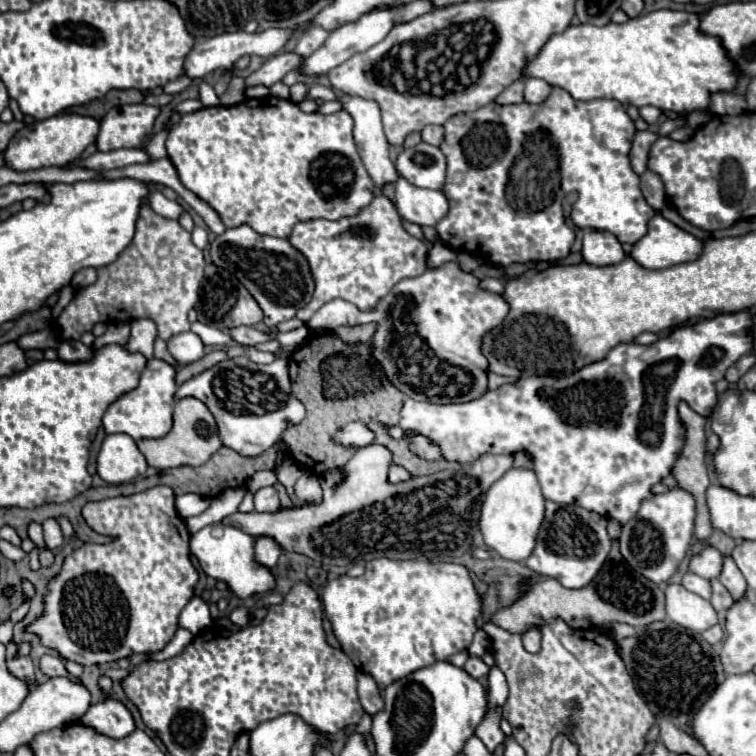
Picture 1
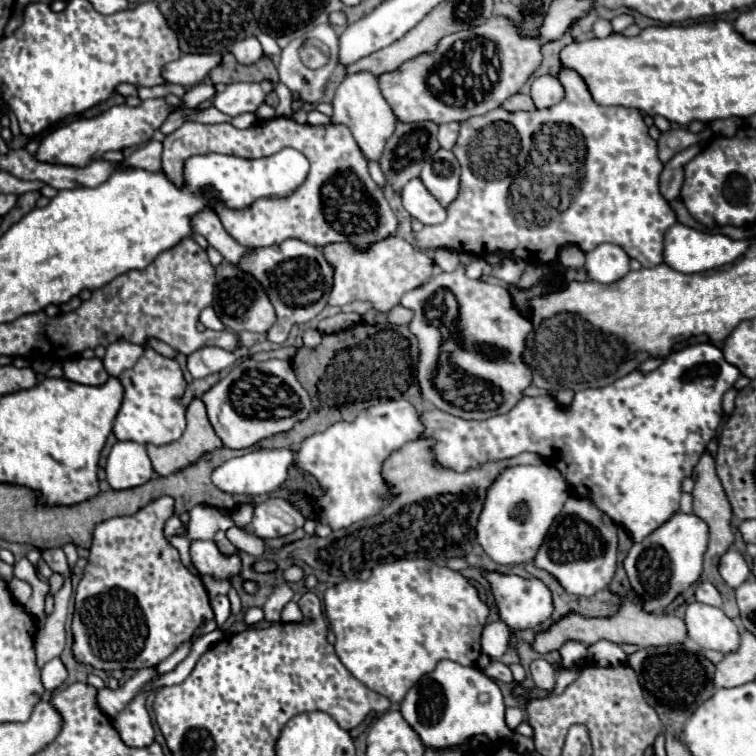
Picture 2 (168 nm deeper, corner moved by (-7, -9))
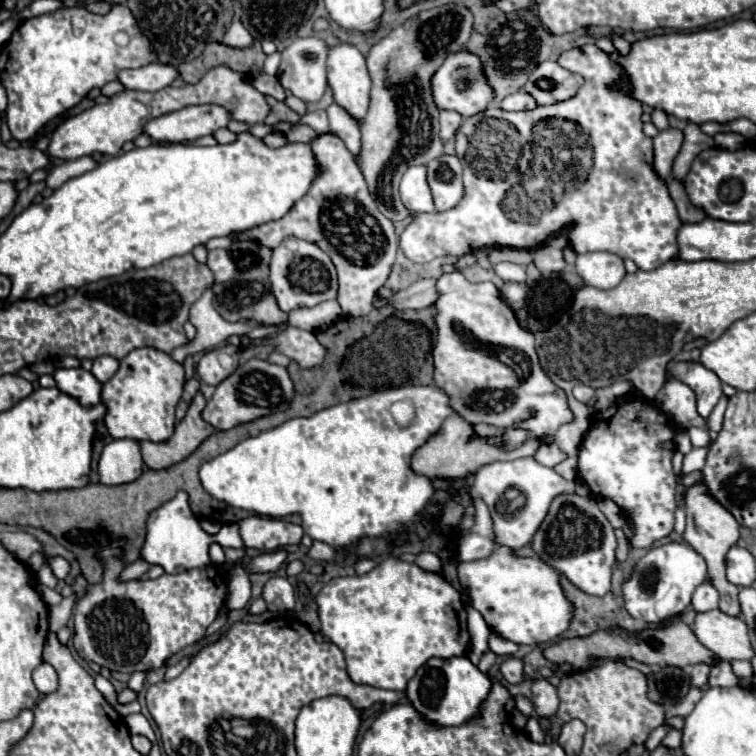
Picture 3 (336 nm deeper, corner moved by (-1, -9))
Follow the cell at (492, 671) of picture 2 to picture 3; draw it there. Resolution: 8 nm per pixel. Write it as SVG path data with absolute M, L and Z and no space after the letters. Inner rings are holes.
M508 658L500 664L500 672L508 684L518 684L522 682L522 660L518 658Z

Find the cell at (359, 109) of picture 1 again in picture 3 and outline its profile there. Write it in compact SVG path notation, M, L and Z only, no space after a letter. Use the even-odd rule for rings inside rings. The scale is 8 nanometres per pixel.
M340 44L328 52L328 84L334 92L334 102L342 106L356 122L362 122L370 104L370 74L366 70L366 60L356 46Z

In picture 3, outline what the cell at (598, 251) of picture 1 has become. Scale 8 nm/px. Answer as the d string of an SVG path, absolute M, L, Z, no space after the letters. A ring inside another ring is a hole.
M590 252L590 254L578 254L576 272L582 276L584 284L594 288L614 288L626 274L624 260L610 252Z

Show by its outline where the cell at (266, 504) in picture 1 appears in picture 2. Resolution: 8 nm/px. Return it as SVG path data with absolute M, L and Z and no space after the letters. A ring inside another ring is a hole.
M270 496L266 502L254 508L252 532L262 540L270 540L292 534L296 528L302 528L304 522L306 518L292 504Z

